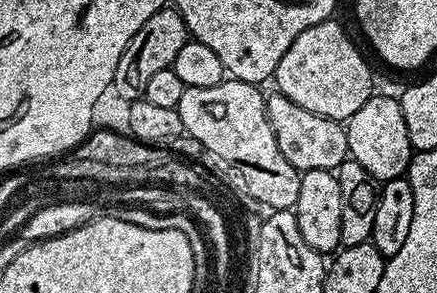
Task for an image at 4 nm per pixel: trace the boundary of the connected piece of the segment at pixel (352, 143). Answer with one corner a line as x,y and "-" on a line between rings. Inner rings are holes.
375,95
352,115
344,125
348,135
350,157
368,171
375,181
385,183
403,176
410,168
410,159
416,150
410,145
408,139
408,126
404,124
404,111
402,102
397,96
381,97

